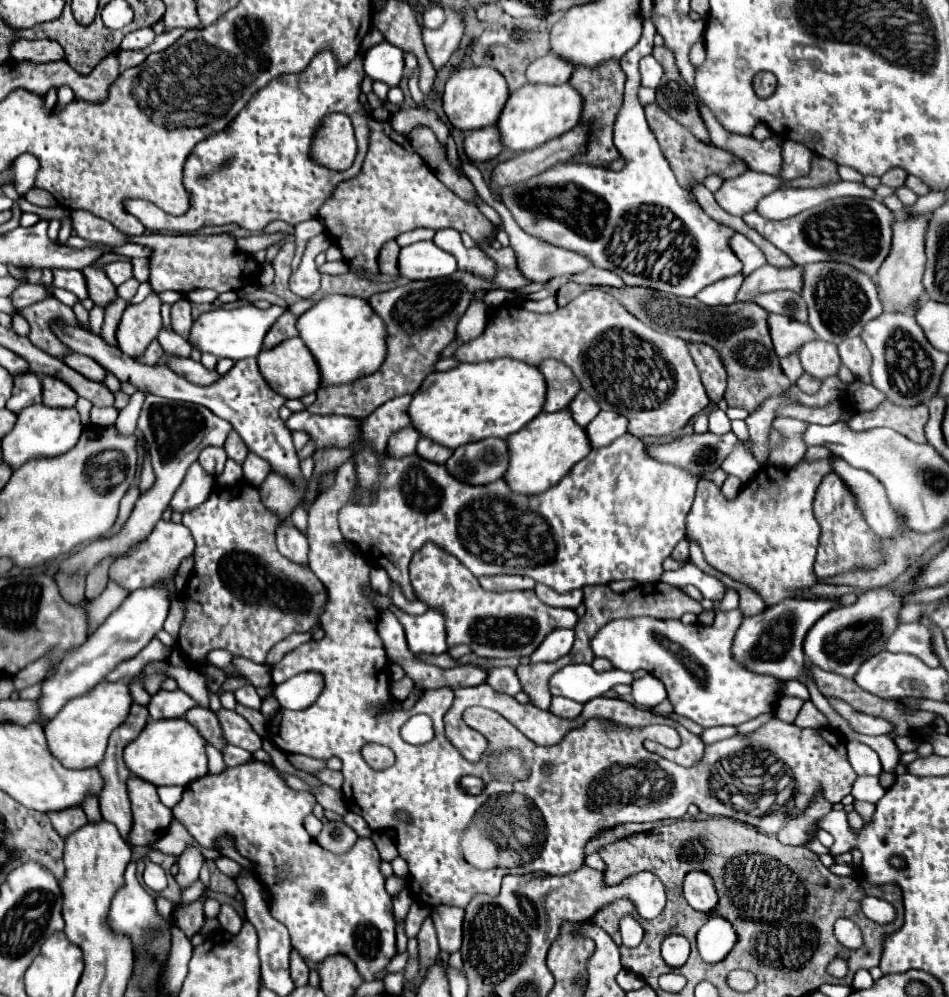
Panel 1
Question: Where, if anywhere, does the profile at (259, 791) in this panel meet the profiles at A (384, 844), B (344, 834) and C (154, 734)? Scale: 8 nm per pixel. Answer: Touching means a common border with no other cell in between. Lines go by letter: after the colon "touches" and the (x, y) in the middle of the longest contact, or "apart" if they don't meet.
A: touches (376, 847)
B: touches (332, 851)
C: touches (197, 779)

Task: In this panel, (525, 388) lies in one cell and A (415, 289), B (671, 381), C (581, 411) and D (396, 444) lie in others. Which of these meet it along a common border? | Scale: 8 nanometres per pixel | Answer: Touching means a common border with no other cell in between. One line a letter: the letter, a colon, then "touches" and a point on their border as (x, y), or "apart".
A: touches (423, 380)
B: touches (501, 357)
C: apart
D: touches (417, 430)

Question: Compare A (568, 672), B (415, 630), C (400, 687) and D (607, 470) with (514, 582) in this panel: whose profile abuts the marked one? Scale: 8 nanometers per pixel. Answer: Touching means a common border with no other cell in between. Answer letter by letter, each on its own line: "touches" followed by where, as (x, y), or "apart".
A: apart
B: apart
C: apart
D: touches (510, 574)

